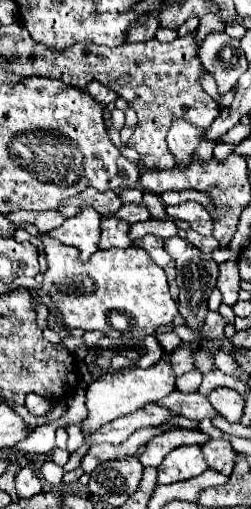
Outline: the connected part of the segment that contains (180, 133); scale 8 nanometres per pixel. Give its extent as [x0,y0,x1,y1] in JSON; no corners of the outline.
[166,118,216,164]

